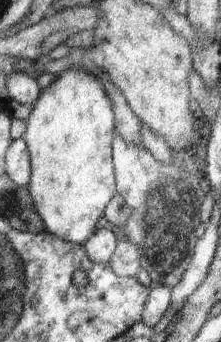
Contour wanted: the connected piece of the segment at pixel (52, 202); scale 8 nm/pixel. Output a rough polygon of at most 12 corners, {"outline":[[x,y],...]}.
{"outline":[[99,79],[41,90],[23,140],[49,234],[84,245],[117,194]]}

